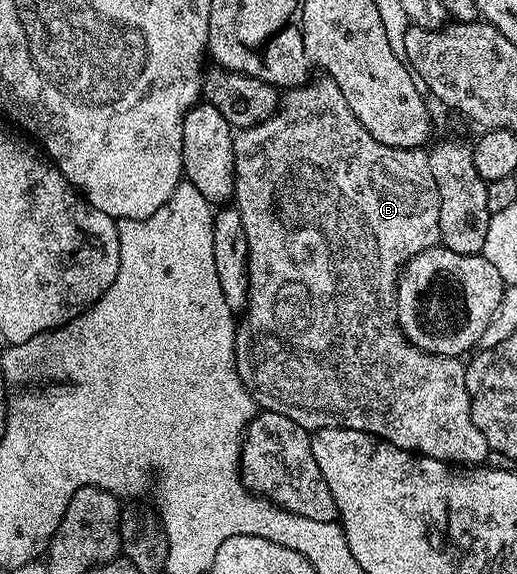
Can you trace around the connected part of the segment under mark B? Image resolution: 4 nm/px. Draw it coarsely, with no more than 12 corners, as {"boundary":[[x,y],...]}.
{"boundary":[[327,76],[234,134],[260,410],[471,468],[460,358],[396,324],[423,149]]}

